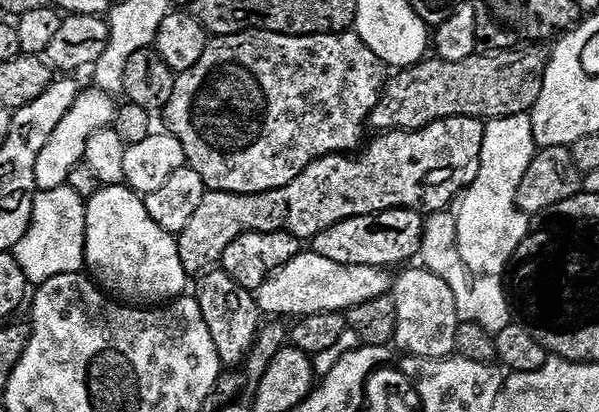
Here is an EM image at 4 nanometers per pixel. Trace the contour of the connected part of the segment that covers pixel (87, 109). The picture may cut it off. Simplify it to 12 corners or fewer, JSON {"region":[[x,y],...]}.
{"region":[[85,87],[38,154],[39,191],[62,188],[118,104]]}

